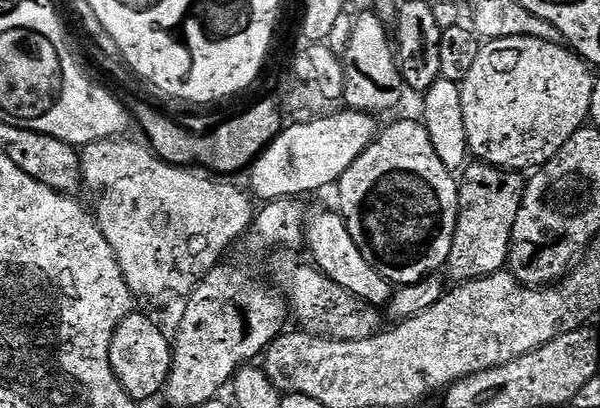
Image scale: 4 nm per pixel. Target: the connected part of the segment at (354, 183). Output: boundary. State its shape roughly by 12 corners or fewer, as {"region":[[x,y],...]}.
{"region":[[426,124],[382,130],[337,182],[395,287],[442,270],[460,182]]}

